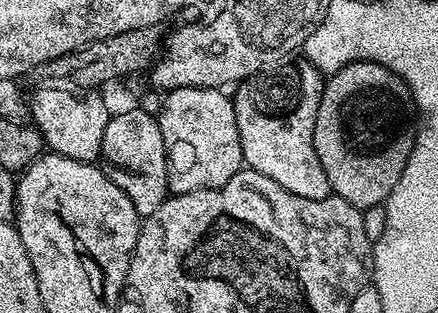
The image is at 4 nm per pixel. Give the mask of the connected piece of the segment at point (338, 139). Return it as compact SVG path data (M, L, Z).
M369 60L331 73L320 88L314 122L314 150L333 193L361 210L383 204L398 186L412 153L418 113L412 92L401 76Z

